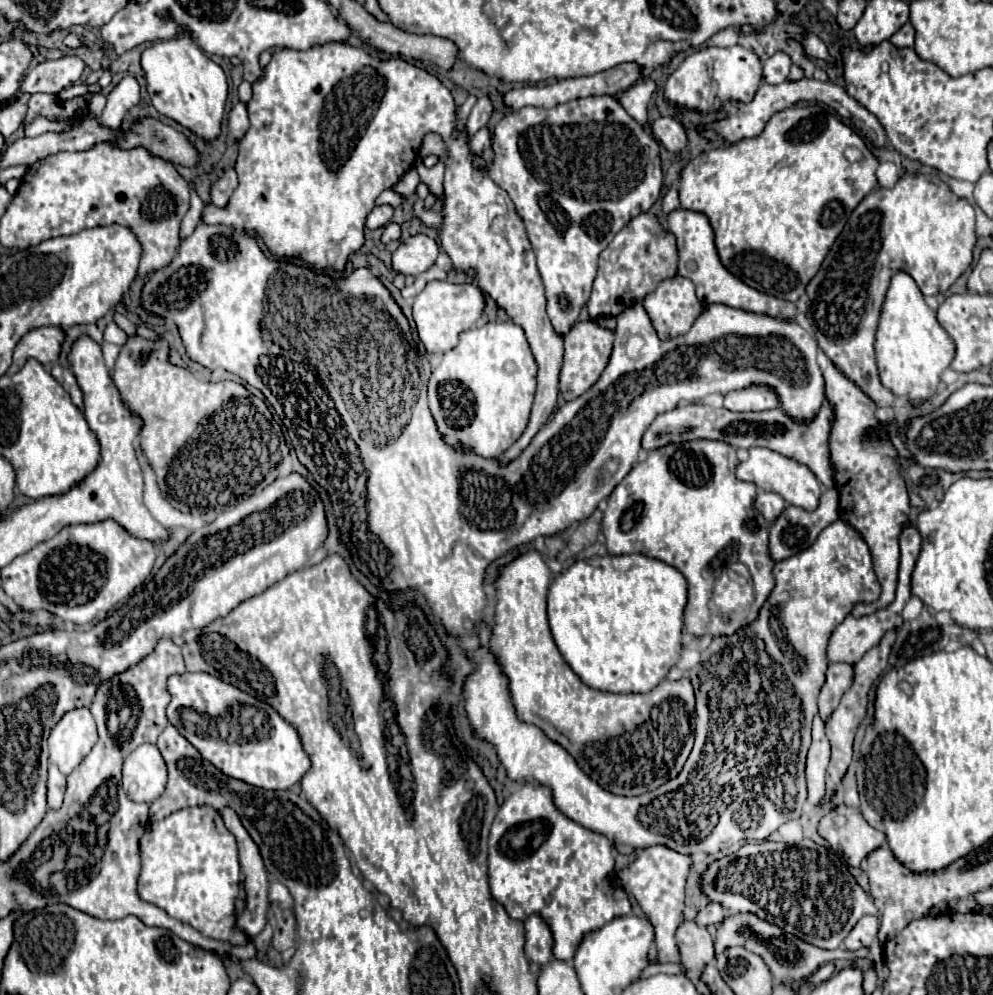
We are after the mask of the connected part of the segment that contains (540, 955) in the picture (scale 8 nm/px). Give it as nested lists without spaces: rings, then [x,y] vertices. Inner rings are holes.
[[[530,916],[526,922],[526,958],[536,964],[548,964],[552,958],[552,932],[542,916]]]

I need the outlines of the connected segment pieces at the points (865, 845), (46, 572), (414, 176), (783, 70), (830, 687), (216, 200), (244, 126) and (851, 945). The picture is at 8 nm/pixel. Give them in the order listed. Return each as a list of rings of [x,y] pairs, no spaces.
[[[846,804],[836,806],[820,820],[818,834],[832,850],[840,852],[850,866],[860,866],[872,850],[886,842],[886,836],[872,828],[858,808],[850,808]]]
[[[116,520],[74,524],[2,568],[2,588],[6,596],[26,610],[42,608],[64,622],[88,624],[100,610],[110,612],[116,604],[128,600],[150,576],[154,558],[154,544],[130,536]]]
[[[412,167],[394,185],[393,190],[404,197],[410,197],[416,192],[419,182],[419,175],[415,167]]]
[[[776,52],[768,60],[764,60],[764,80],[768,84],[782,84],[788,78],[792,60],[786,52]]]
[[[830,664],[826,672],[826,682],[820,690],[818,696],[818,706],[820,706],[820,716],[826,722],[834,708],[838,706],[842,694],[850,688],[854,678],[854,670],[850,664]]]
[[[226,168],[224,174],[212,184],[212,196],[210,202],[216,206],[226,206],[230,194],[234,192],[234,188],[238,186],[238,178],[236,178],[236,170],[234,168]]]
[[[238,102],[232,106],[232,110],[228,112],[228,144],[240,142],[242,136],[248,130],[248,112],[246,112],[246,104]]]
[[[864,916],[858,920],[858,924],[852,928],[852,932],[844,938],[844,946],[848,950],[860,950],[860,948],[868,948],[878,934],[878,918],[876,916]]]

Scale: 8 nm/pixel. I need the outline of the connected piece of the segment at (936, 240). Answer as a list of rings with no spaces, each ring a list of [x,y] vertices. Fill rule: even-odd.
[[[904,174],[892,188],[874,188],[850,214],[844,232],[830,248],[822,268],[808,284],[810,298],[808,322],[818,338],[818,346],[846,374],[864,394],[868,394],[878,408],[888,408],[894,402],[894,394],[882,386],[878,378],[874,358],[874,334],[880,318],[880,308],[894,270],[906,270],[918,284],[924,296],[946,292],[956,278],[970,266],[972,250],[976,244],[974,208],[968,200],[958,198],[950,186],[934,174]]]

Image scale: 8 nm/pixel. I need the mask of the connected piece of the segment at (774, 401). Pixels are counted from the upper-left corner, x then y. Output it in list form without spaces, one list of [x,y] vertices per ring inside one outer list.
[[[752,384],[750,388],[742,388],[738,392],[728,392],[724,396],[724,406],[732,412],[758,412],[778,408],[778,396],[774,396],[774,388],[766,388],[760,384]]]

